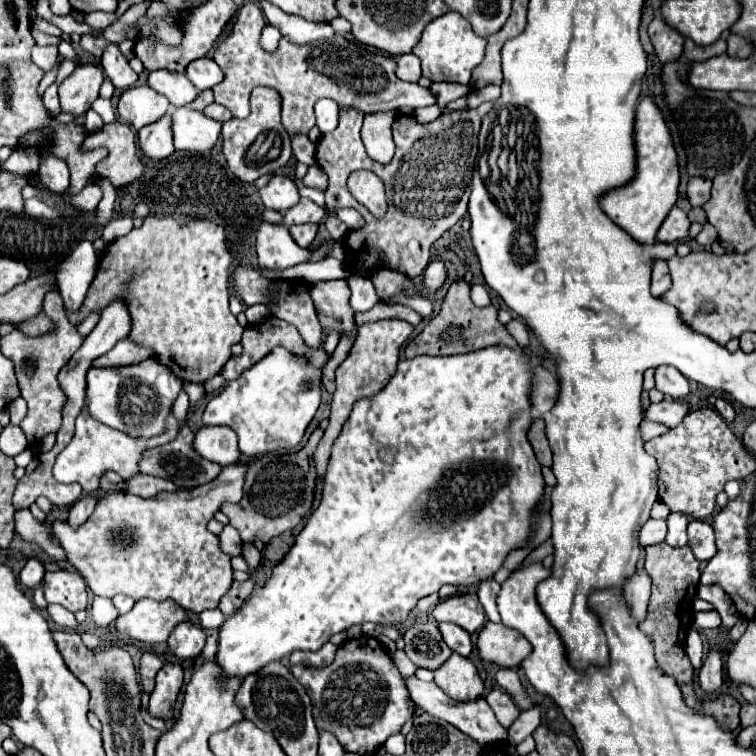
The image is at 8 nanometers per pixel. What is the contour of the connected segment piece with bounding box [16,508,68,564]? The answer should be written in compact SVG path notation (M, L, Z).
M28 508L16 512L16 534L26 542L38 544L50 560L58 564L68 564L64 548L58 546L50 534L50 526L46 526L44 522L38 522Z

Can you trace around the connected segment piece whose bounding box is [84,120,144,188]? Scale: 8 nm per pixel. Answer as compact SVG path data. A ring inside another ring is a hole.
M116 120L112 124L104 124L100 132L86 136L84 150L94 150L100 146L108 148L108 156L96 166L100 178L110 178L118 188L144 174L144 164L140 162L136 150L136 134L128 124Z

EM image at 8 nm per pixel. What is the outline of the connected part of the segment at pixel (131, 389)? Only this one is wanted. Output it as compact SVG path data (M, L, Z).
M148 358L140 364L90 368L88 370L88 410L98 422L132 434L134 438L152 438L164 432L164 420L182 390L182 380L176 378L156 358Z

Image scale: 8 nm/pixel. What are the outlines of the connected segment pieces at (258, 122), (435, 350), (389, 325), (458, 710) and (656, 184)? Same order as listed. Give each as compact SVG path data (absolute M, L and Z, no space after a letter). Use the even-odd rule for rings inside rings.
M254 88L250 104L252 112L248 118L232 118L222 128L226 164L240 182L254 182L264 174L274 174L292 158L290 134L280 122L280 94L274 88Z
M464 280L454 282L450 286L438 316L434 316L426 324L426 328L406 346L406 350L404 350L406 358L414 358L420 354L428 354L428 356L464 354L464 352L474 352L474 350L482 350L488 346L508 346L508 348L518 346L516 340L508 334L508 330L498 322L496 308L494 306L488 306L488 308L474 306L468 290L470 290L470 284Z
M376 320L376 322L366 322L358 328L358 336L356 336L356 342L354 342L348 358L336 370L336 392L334 392L332 410L330 410L330 424L314 452L314 464L316 464L316 472L320 478L324 478L324 474L326 474L330 448L332 448L334 440L340 436L342 426L352 412L352 406L362 398L372 398L390 382L390 378L396 374L400 346L408 340L412 330L414 330L414 326L404 320Z
M416 676L414 678L406 678L406 686L408 686L408 692L410 692L410 698L424 710L428 712L430 716L434 718L440 718L440 720L446 720L448 724L456 726L458 730L462 730L466 736L474 738L480 746L490 746L490 744L506 744L508 742L508 732L506 728L502 728L494 714L492 714L492 708L488 706L488 702L484 698L478 698L478 700L472 700L472 702L456 702L452 700L448 694L442 692L440 686L436 686L434 682L420 682Z
M644 96L638 114L636 114L636 154L638 154L638 168L634 180L614 192L608 192L600 198L602 210L622 228L628 230L632 238L644 244L652 244L654 236L678 200L678 186L680 186L680 166L678 154L674 150L670 128L664 120L662 110L654 102L652 96Z

